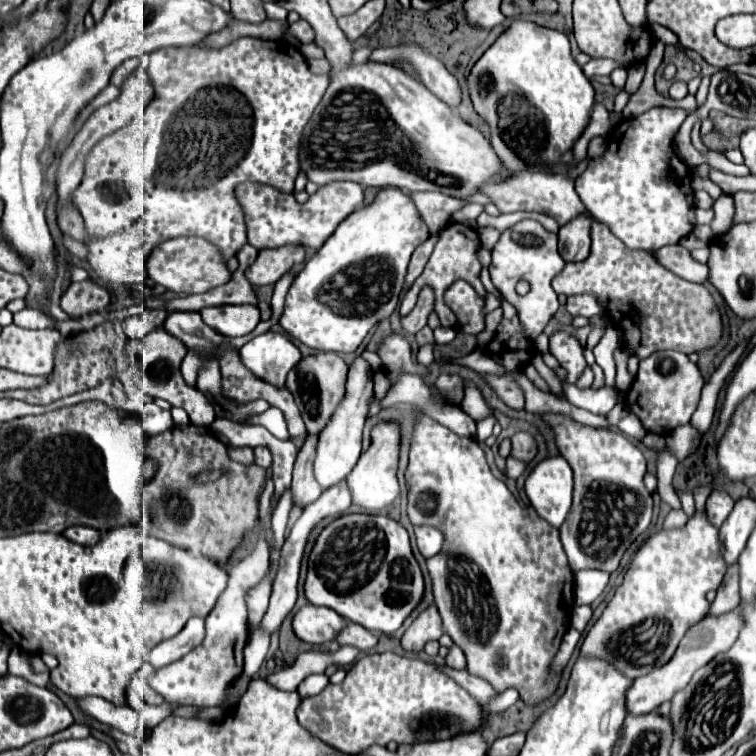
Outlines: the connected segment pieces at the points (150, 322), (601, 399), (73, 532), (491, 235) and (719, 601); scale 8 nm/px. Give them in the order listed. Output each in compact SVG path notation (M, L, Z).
M146 310L140 316L130 316L130 318L122 320L122 330L128 338L144 338L154 328L158 328L158 326L154 324L154 312L152 310Z
M556 368L554 370L556 376L560 378L562 382L562 392L564 392L564 398L578 406L578 408L584 408L584 410L590 410L592 414L608 414L616 404L620 404L616 392L608 386L602 386L598 390L592 390L592 388L586 388L586 390L580 390L576 388L574 384L566 384L566 370L564 368Z
M70 526L66 528L66 532L62 532L64 538L68 538L70 542L76 542L80 546L94 546L100 540L100 532L88 526Z
M485 227L478 230L482 244L488 249L492 250L494 244L498 241L500 237L500 232L492 227Z
M732 564L716 592L716 600L710 606L710 614L720 616L724 612L734 610L740 604L740 596L738 596L738 564Z

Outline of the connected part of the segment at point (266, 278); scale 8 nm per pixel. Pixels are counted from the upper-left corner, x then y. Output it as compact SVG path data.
M286 245L280 248L260 250L256 262L248 268L246 278L250 284L266 286L276 284L294 264L306 260L305 248L301 245Z

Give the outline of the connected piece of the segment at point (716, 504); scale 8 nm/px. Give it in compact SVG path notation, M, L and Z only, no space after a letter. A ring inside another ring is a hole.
M714 490L710 494L710 498L706 500L706 514L712 520L714 526L722 526L722 522L728 518L728 514L732 512L734 500L722 492L722 490Z

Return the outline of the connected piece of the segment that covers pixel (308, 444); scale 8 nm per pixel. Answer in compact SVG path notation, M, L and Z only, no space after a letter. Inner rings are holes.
M308 436L304 446L300 448L296 464L294 464L292 490L294 490L294 506L298 506L298 508L306 508L322 494L322 488L318 488L318 482L314 480L316 442L318 442L318 436Z

